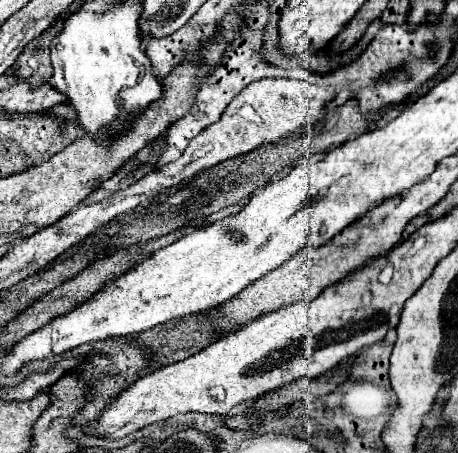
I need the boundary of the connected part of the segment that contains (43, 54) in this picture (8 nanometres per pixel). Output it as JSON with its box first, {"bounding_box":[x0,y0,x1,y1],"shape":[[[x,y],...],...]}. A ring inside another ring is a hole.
{"bounding_box":[16,22,60,86],"shape":[[[56,22],[50,30],[46,30],[42,36],[38,36],[36,40],[32,40],[24,52],[20,54],[20,58],[16,60],[18,70],[16,76],[22,76],[24,80],[30,80],[34,86],[38,84],[38,80],[48,82],[52,76],[52,64],[50,64],[50,40],[54,38],[54,34],[60,32],[58,28],[60,24]]]}

